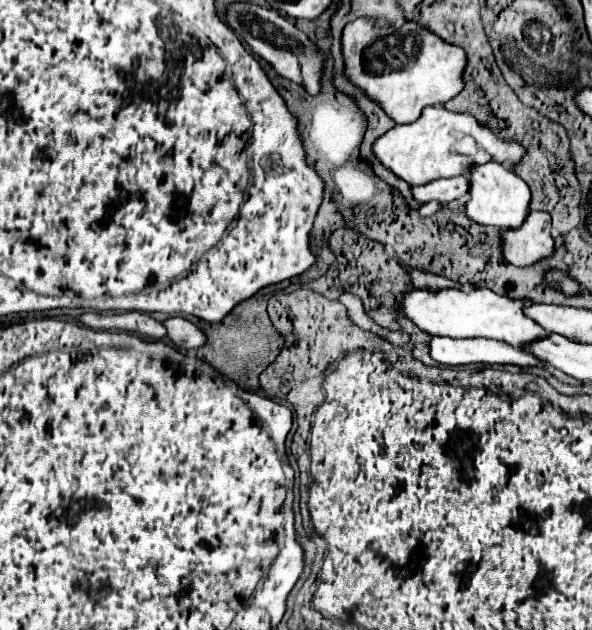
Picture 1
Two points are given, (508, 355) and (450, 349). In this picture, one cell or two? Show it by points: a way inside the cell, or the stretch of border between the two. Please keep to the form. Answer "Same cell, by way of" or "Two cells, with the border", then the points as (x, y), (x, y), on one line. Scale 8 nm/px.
Same cell, by way of (479, 353)

